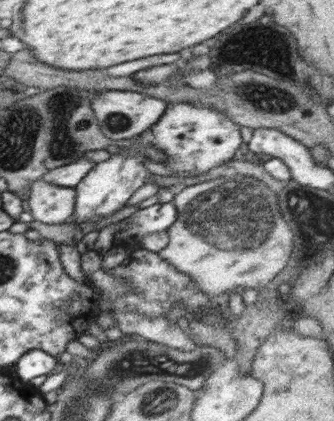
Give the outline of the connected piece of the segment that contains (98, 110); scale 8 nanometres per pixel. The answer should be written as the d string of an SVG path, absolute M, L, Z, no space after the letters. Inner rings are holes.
M110 90L110 92L104 92L98 98L94 98L91 108L103 135L112 140L122 140L148 132L153 124L156 124L158 119L164 114L167 109L167 103L162 101L162 99L150 98L150 96L144 96L144 94L138 94L138 92Z

